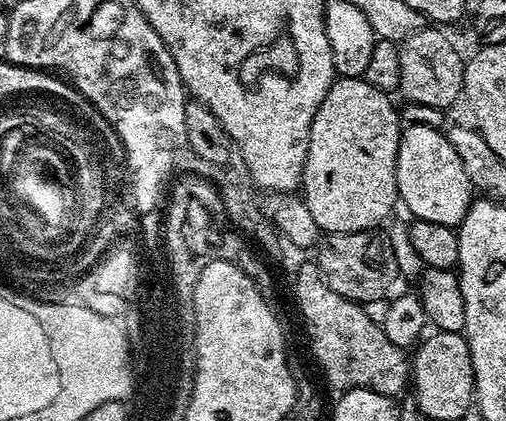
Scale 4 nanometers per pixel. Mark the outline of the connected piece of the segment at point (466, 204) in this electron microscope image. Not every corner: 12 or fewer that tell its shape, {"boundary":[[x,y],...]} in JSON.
{"boundary":[[434,126],[399,135],[399,202],[458,228],[473,201],[461,156]]}

